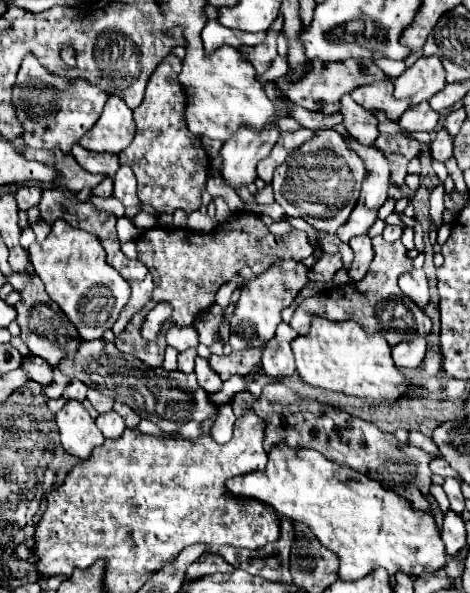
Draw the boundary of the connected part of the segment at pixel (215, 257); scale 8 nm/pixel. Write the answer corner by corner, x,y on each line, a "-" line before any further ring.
244,214
228,222
225,227
232,227
232,229
228,230
224,226
218,226
216,230
212,230
208,234
198,234
198,232
192,232
186,228
182,230
182,228
154,226
154,228
142,232
142,236
136,242
138,252
140,252
138,260
154,276
154,296
140,312
136,312
132,316
132,320
128,322
124,332
120,332
116,336
114,344
118,346
118,350
134,354
136,358
140,358
142,362
146,362
152,368
162,366
164,348
166,348
164,338
158,336
156,342
146,342
140,334
136,334
136,326
144,320
148,310
152,310
158,302
166,300
174,306
174,314
168,324
192,326
196,316
203,309
206,310
214,304
216,290
224,282
228,282
232,276
236,276
244,264
252,264
252,272
260,275
262,272
266,272
275,260
284,260
284,258
302,260
302,258
314,254
314,248
304,232
294,230
292,234
275,238
276,234
272,234
255,215

